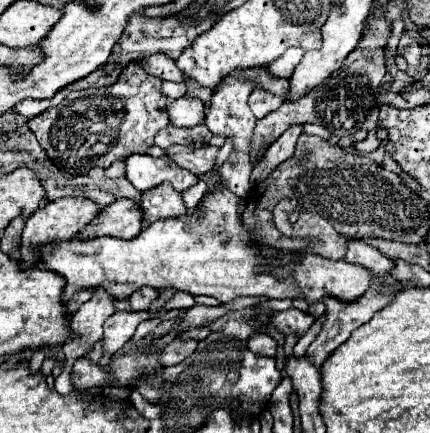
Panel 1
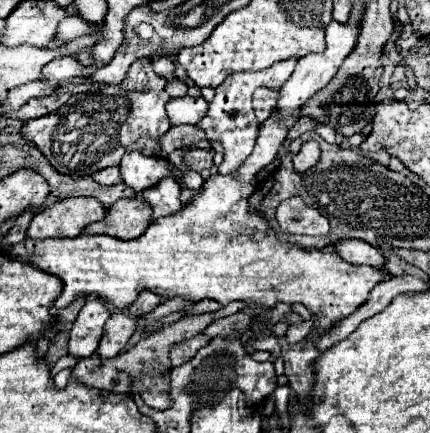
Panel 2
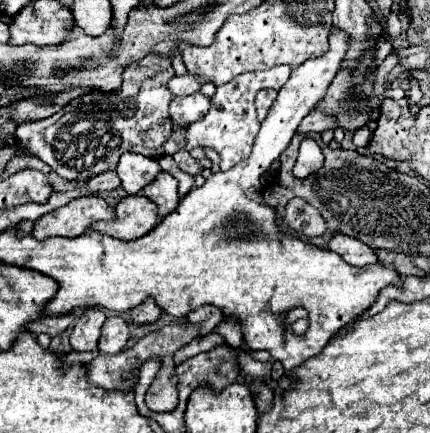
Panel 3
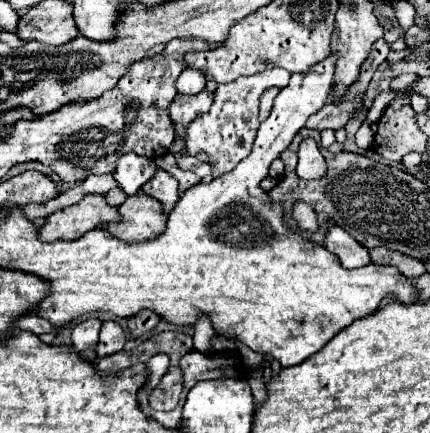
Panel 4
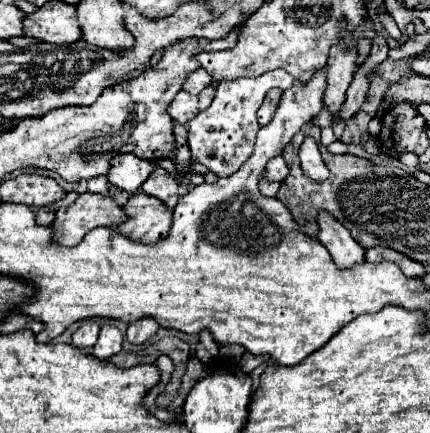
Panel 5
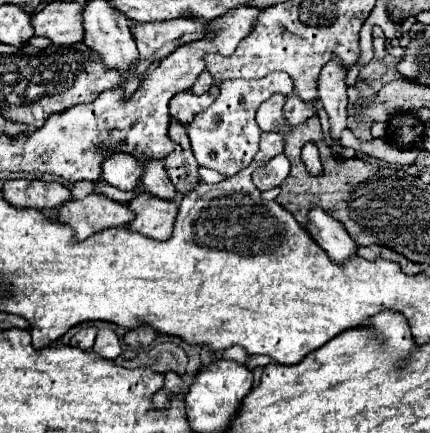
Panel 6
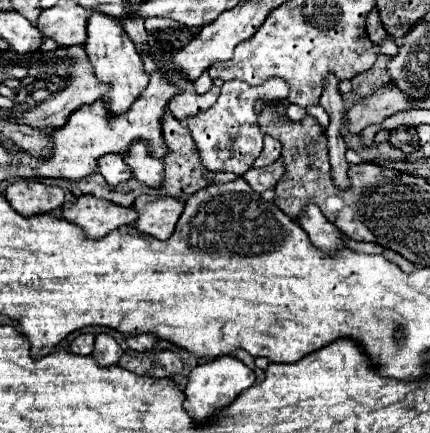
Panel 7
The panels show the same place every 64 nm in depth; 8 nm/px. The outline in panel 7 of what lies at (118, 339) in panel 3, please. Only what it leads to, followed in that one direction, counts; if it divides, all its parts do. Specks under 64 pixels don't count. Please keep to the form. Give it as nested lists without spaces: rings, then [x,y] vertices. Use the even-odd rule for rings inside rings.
[[[102,332],[102,334],[96,336],[96,344],[94,344],[92,356],[98,360],[98,364],[110,366],[110,364],[116,364],[118,362],[118,358],[122,356],[122,350],[120,350],[120,346],[114,340],[112,334]]]

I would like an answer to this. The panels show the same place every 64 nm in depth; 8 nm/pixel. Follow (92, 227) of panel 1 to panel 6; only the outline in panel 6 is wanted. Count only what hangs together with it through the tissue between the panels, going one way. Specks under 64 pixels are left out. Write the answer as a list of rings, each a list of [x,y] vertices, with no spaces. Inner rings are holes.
[[[138,194],[128,208],[136,214],[136,218],[128,224],[132,232],[148,236],[152,240],[168,240],[172,236],[174,218],[178,214],[178,206],[168,200],[160,200],[150,194]]]

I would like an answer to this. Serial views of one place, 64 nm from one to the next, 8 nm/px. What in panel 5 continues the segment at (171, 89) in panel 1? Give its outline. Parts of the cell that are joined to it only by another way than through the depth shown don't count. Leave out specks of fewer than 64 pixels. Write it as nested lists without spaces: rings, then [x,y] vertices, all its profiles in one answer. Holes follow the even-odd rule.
[[[198,68],[196,72],[192,72],[192,76],[188,76],[188,80],[184,80],[182,84],[182,90],[188,92],[188,94],[200,94],[208,84],[212,82],[210,74],[202,68]]]

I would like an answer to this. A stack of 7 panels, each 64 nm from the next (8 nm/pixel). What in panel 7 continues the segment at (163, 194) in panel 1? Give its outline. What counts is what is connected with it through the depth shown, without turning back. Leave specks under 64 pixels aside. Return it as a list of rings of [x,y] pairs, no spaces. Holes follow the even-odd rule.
[[[136,142],[130,146],[128,152],[124,152],[124,158],[128,166],[134,172],[134,178],[150,188],[160,190],[160,184],[164,182],[164,166],[162,160],[156,160],[148,154],[144,142]]]

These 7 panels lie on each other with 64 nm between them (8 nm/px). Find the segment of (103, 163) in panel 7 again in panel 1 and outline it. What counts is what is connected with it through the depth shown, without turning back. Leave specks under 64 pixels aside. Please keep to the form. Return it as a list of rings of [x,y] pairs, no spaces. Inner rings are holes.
[[[134,154],[126,158],[126,178],[140,192],[156,188],[160,184],[172,184],[172,188],[182,192],[198,182],[192,172],[180,168],[166,156],[152,158],[148,154]]]

